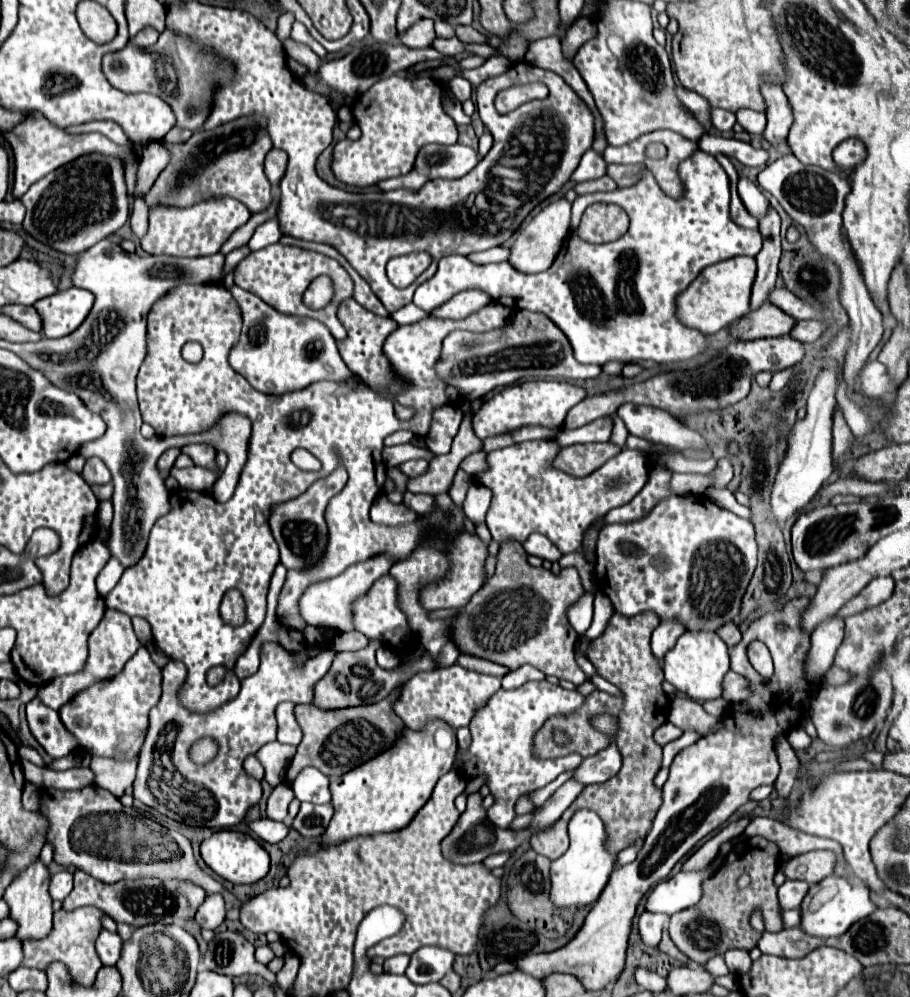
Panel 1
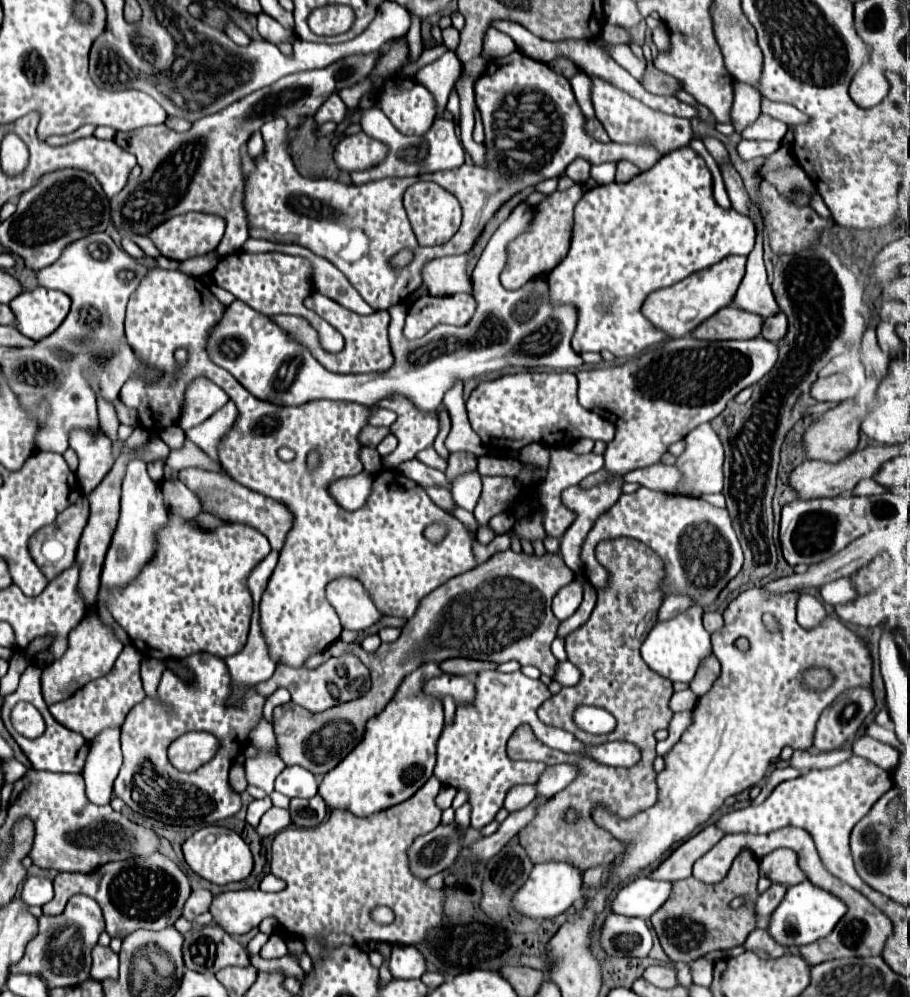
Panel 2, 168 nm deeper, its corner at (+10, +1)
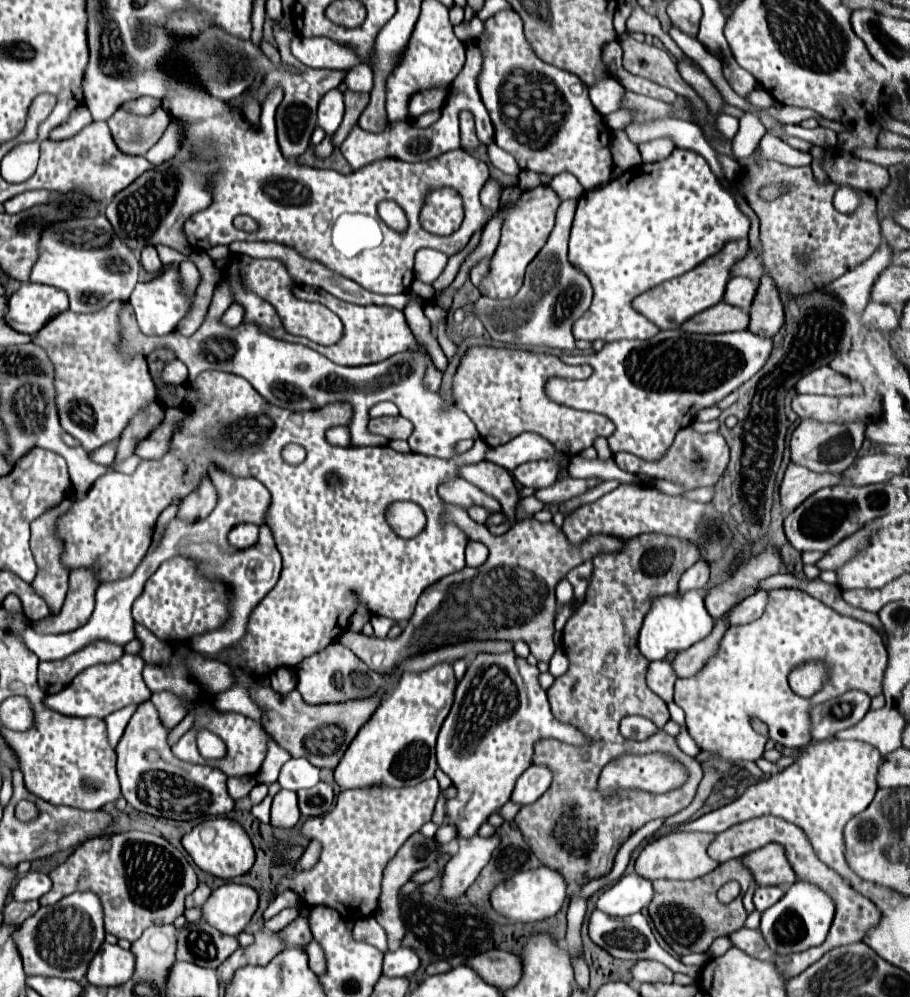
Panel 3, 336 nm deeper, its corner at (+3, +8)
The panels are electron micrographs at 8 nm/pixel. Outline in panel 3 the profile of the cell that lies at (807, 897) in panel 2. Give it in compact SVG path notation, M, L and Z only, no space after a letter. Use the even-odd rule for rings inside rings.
M795 882L787 888L785 896L777 904L773 904L771 908L767 908L761 914L759 930L761 930L767 946L777 956L791 956L795 952L803 952L807 948L819 946L831 928L833 916L835 916L835 904L825 892L821 892L813 884Z

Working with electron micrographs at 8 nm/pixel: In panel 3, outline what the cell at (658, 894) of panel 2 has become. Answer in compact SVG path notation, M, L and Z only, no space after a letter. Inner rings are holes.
M627 874L617 884L607 888L599 896L595 906L597 910L609 916L623 918L649 906L651 900L653 900L653 884L637 874Z

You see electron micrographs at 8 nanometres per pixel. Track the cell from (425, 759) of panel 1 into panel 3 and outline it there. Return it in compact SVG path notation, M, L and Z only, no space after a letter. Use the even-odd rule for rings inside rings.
M449 662L435 664L423 672L405 672L391 694L383 698L361 732L353 738L353 744L349 744L345 756L335 768L335 782L341 790L373 784L403 788L433 778L437 770L433 748L437 732L453 704L455 686L457 680Z

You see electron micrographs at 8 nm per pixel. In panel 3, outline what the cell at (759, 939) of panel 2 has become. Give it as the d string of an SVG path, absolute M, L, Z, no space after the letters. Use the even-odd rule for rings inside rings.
M759 816L759 818L751 818L751 820L745 820L745 822L739 822L723 832L719 832L715 836L715 840L709 844L707 848L707 854L717 860L719 864L721 862L727 862L731 858L739 858L743 854L747 854L749 850L757 850L765 846L765 844L777 843L781 844L785 848L785 856L793 868L793 872L797 874L797 880L803 880L803 882L809 882L809 884L815 884L819 886L823 892L827 892L833 902L835 902L835 918L833 918L833 928L829 930L829 936L827 940L817 946L817 948L809 948L805 952L799 952L799 954L793 954L793 960L789 958L779 958L779 956L773 956L765 944L765 940L761 940L761 932L753 932L753 930L747 930L747 928L741 928L741 930L735 930L733 934L729 934L729 940L735 948L743 950L745 954L749 954L751 958L757 958L757 960L765 960L765 962L773 962L777 966L777 970L781 972L781 976L787 976L787 978L793 978L797 974L801 974L807 966L811 966L813 962L817 962L825 952L829 952L831 948L835 946L845 946L845 944L853 944L853 942L861 942L863 940L863 934L873 928L877 922L879 922L879 910L877 906L861 896L859 892L855 892L841 876L837 876L837 872L833 872L831 868L825 868L825 864L821 864L821 860L817 860L813 848L809 848L809 842L805 840L805 834L801 832L801 828L789 824L787 820L783 818L775 818L775 816Z

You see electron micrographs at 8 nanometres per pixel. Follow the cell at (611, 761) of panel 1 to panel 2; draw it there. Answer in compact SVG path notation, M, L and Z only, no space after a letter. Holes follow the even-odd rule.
M560 763L560 765L548 767L546 773L542 775L542 779L538 779L538 783L536 783L538 795L554 797L558 791L566 789L578 777L578 773L580 773L580 769L570 763Z

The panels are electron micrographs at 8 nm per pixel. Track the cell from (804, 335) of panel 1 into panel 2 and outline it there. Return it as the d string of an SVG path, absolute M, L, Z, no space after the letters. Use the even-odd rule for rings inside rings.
M784 313L774 315L774 319L764 319L764 329L762 329L762 337L770 339L770 341L780 341L788 331L788 319Z

